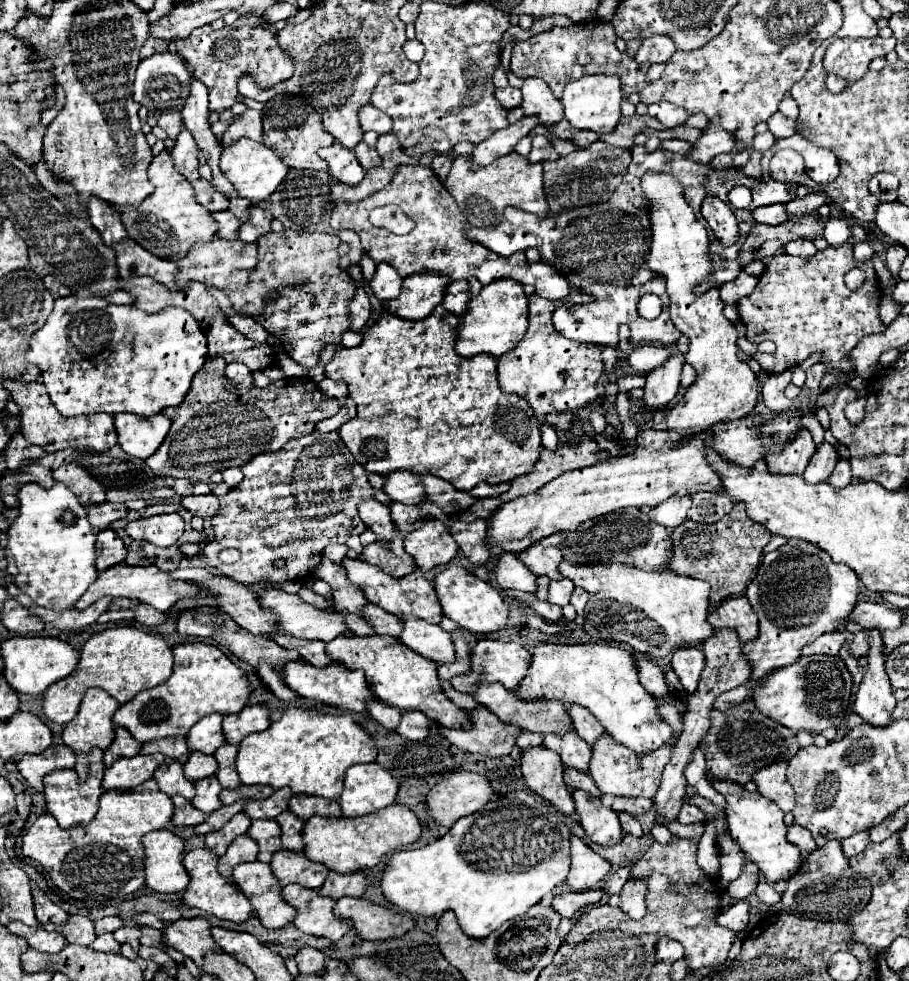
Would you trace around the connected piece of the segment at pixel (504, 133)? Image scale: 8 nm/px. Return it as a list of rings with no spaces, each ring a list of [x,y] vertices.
[[[525,116],[523,120],[503,128],[503,130],[497,130],[495,134],[491,134],[489,138],[485,138],[483,142],[479,142],[475,146],[475,150],[469,154],[473,158],[473,166],[471,170],[475,168],[483,168],[487,164],[491,164],[493,160],[505,156],[505,154],[511,154],[517,146],[517,142],[527,136],[533,128],[537,126],[537,118],[535,116]]]

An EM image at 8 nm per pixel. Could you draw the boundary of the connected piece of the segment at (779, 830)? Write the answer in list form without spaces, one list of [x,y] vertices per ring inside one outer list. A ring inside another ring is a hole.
[[[713,780],[713,788],[725,796],[727,806],[727,822],[729,822],[729,834],[731,838],[741,846],[741,850],[759,866],[761,874],[767,878],[771,886],[775,886],[781,880],[789,880],[793,872],[801,866],[801,852],[795,844],[787,842],[787,826],[783,822],[783,812],[767,798],[763,798],[759,792],[751,794],[741,784],[735,784],[731,780]]]

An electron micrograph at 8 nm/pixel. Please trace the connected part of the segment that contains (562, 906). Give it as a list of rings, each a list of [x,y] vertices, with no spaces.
[[[585,890],[585,892],[563,892],[563,894],[557,894],[553,898],[553,910],[557,914],[561,914],[563,918],[573,918],[575,912],[583,906],[589,906],[589,904],[597,904],[603,896],[603,890]]]

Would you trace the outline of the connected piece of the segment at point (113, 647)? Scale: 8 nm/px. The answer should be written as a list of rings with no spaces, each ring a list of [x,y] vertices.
[[[115,626],[93,634],[79,656],[79,666],[67,678],[49,686],[43,694],[43,714],[57,724],[67,724],[75,718],[83,694],[89,688],[101,688],[119,704],[129,702],[145,688],[155,688],[171,676],[173,654],[163,638],[147,634],[135,626]]]

